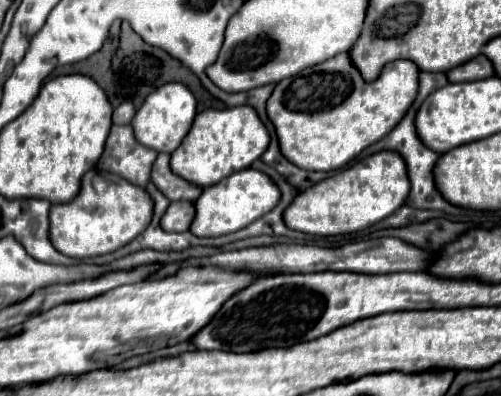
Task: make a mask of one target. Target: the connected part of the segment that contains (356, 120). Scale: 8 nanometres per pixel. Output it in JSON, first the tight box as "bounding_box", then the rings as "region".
{"bounding_box":[266,53,418,171],"region":[[[348,53],[334,55],[334,59],[326,59],[306,71],[300,71],[294,77],[282,79],[276,83],[270,99],[266,101],[266,115],[272,121],[282,155],[300,169],[306,171],[336,171],[356,159],[366,147],[382,139],[392,127],[402,119],[402,115],[412,105],[418,91],[418,67],[412,61],[394,61],[386,63],[376,81],[366,83],[358,69],[348,59]]]}

